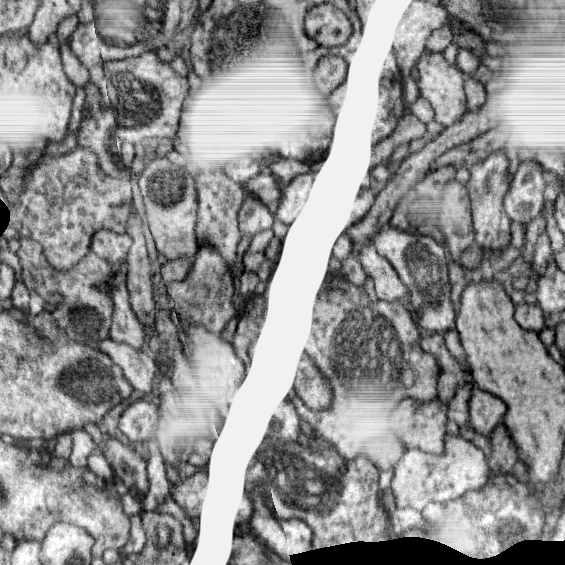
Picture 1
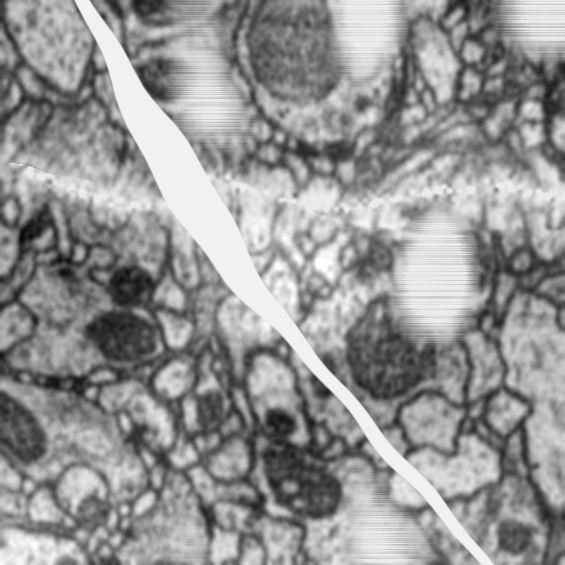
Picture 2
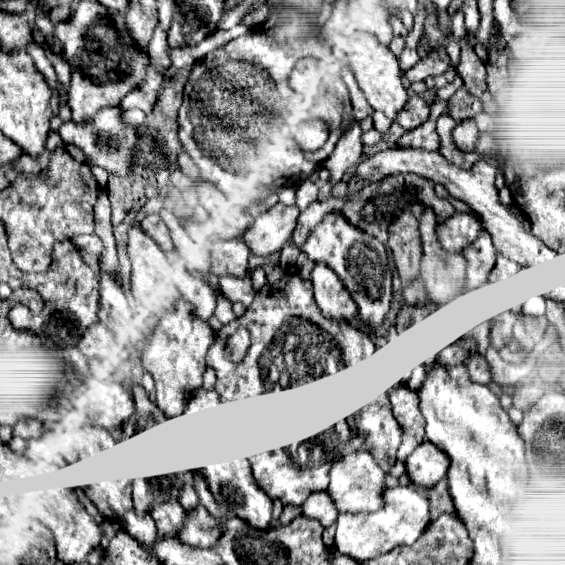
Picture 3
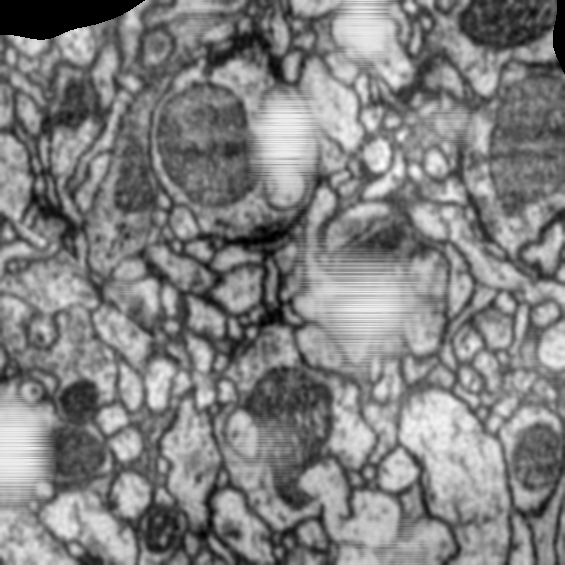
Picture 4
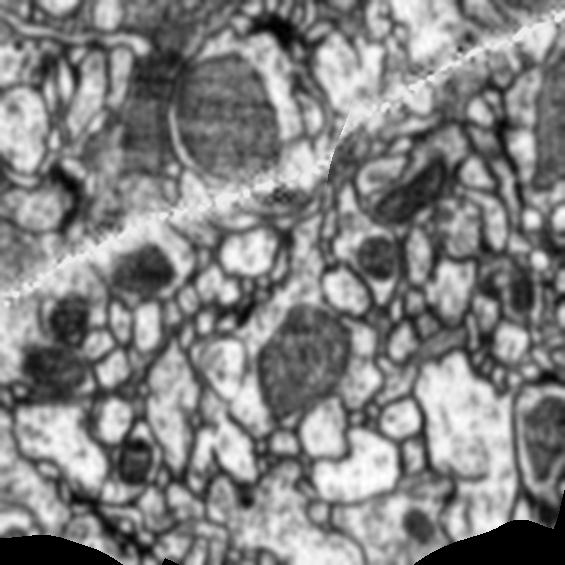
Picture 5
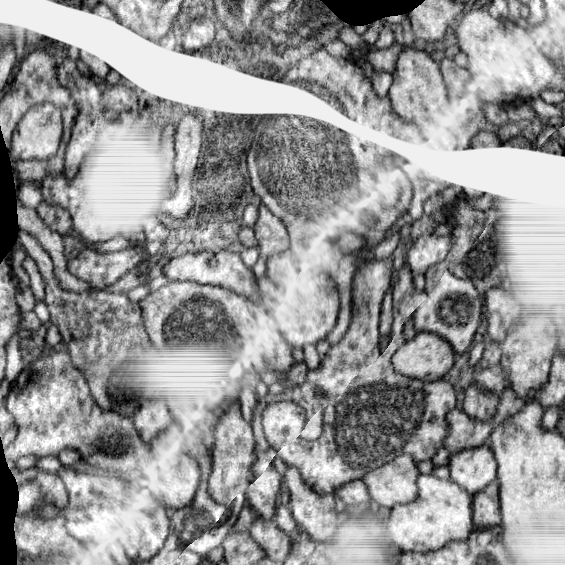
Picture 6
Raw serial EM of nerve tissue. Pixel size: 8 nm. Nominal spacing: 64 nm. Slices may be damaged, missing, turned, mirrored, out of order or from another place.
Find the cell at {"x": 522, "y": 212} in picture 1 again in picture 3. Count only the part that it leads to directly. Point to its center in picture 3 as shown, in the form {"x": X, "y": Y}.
{"x": 461, "y": 230}

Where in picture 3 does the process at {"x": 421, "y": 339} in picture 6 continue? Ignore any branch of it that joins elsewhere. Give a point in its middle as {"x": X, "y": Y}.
{"x": 332, "y": 299}

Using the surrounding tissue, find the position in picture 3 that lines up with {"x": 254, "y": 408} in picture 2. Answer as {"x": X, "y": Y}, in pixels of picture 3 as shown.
{"x": 205, "y": 473}

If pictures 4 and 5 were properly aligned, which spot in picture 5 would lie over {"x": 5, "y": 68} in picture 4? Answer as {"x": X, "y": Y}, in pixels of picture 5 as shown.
{"x": 30, "y": 16}

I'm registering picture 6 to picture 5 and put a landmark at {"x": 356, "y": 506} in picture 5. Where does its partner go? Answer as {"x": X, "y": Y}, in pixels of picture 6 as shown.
{"x": 433, "y": 555}

